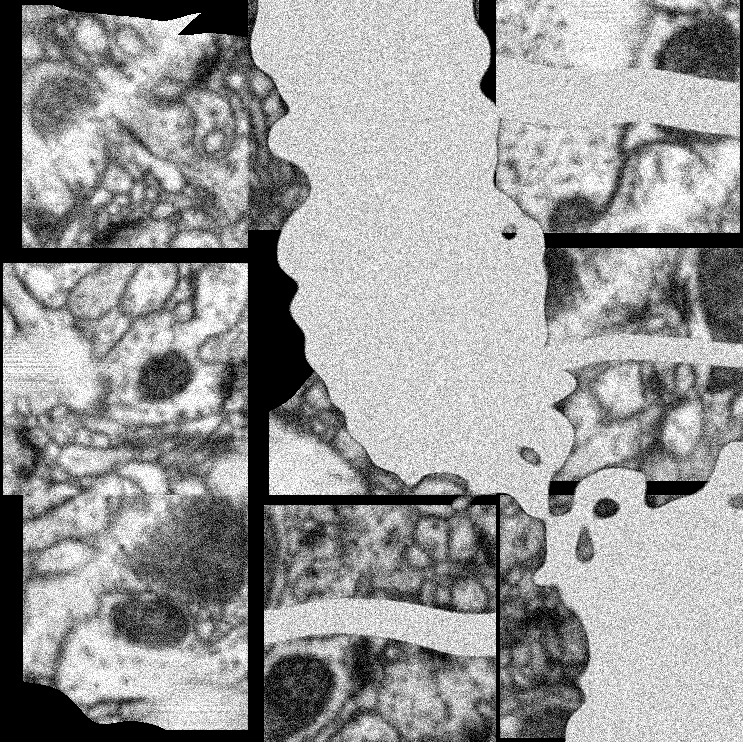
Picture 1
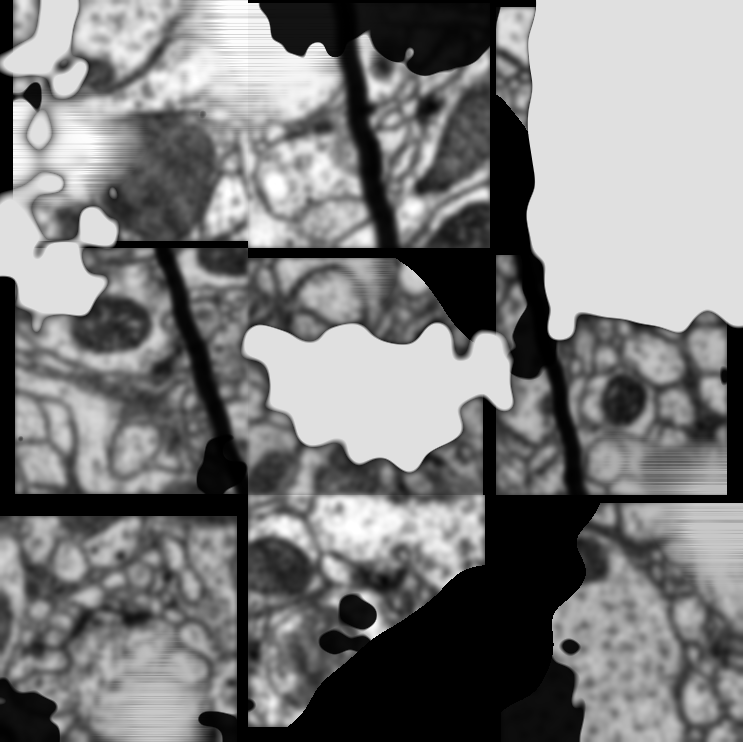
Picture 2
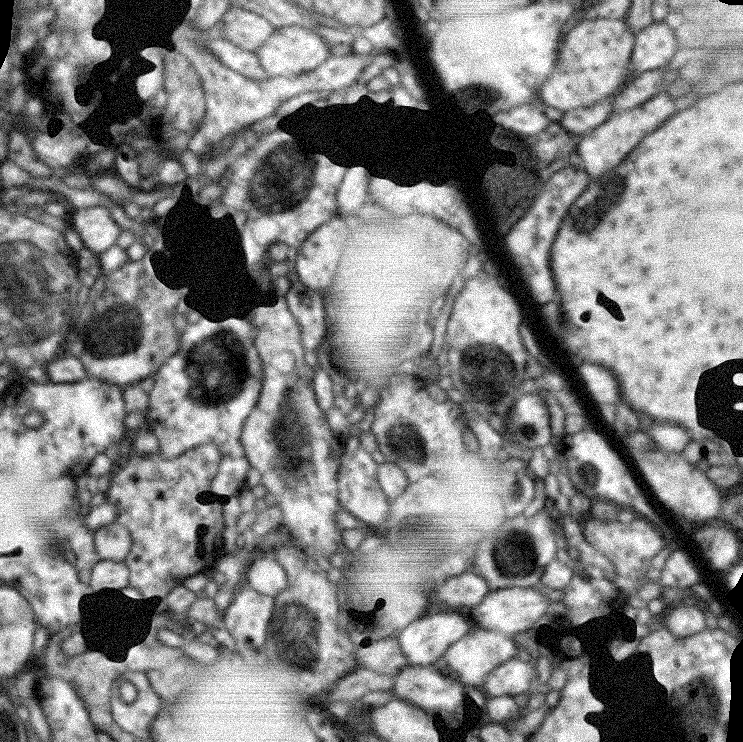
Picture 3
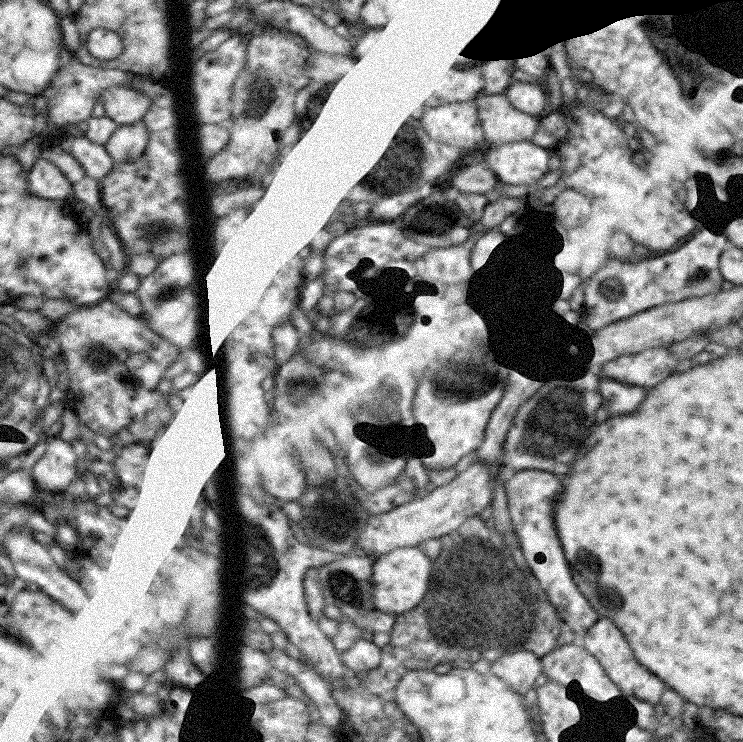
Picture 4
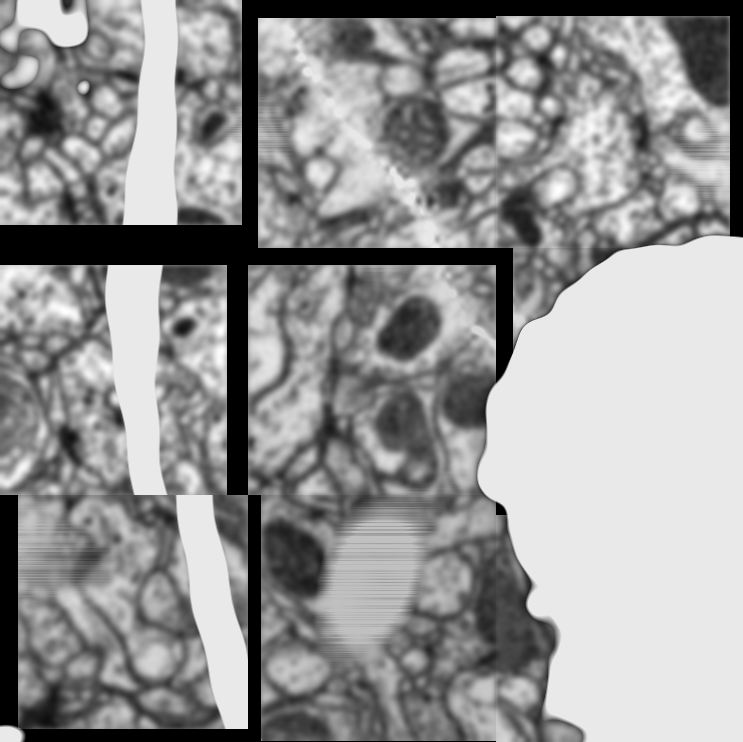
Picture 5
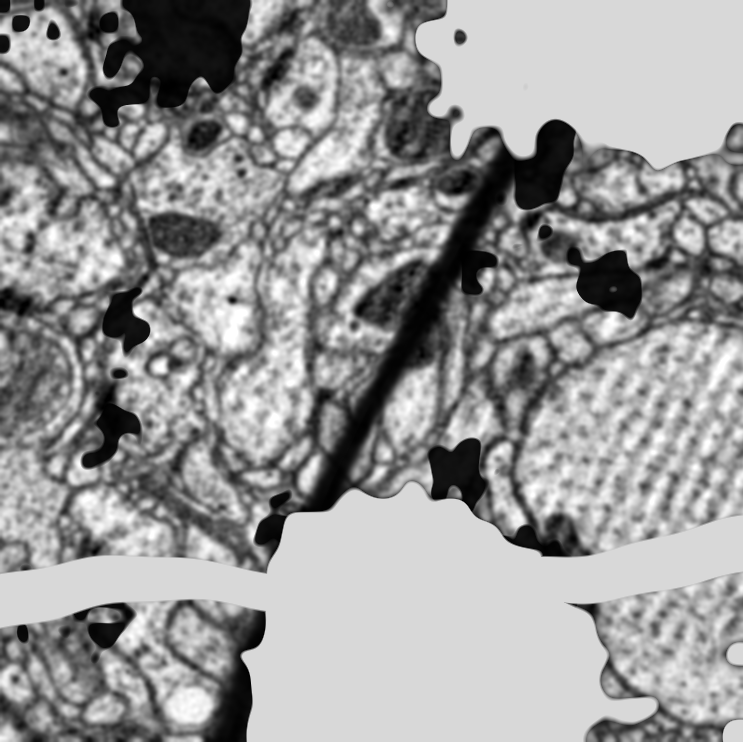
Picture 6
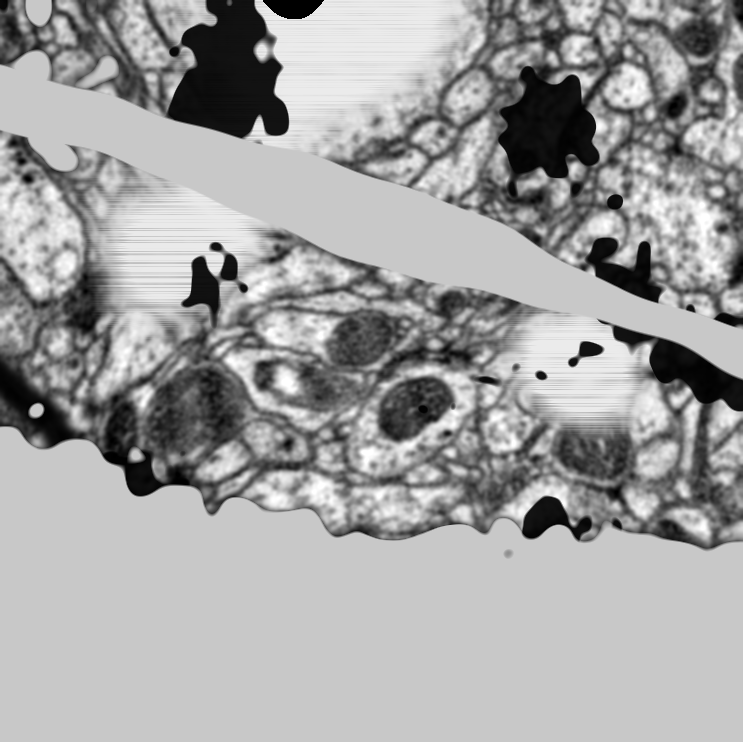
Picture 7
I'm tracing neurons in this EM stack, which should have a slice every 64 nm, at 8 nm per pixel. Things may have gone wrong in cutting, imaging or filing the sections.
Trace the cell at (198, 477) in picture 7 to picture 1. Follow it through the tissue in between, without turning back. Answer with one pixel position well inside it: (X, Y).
(153, 280)

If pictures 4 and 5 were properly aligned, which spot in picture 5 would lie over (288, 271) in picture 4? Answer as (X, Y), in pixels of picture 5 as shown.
(347, 273)

